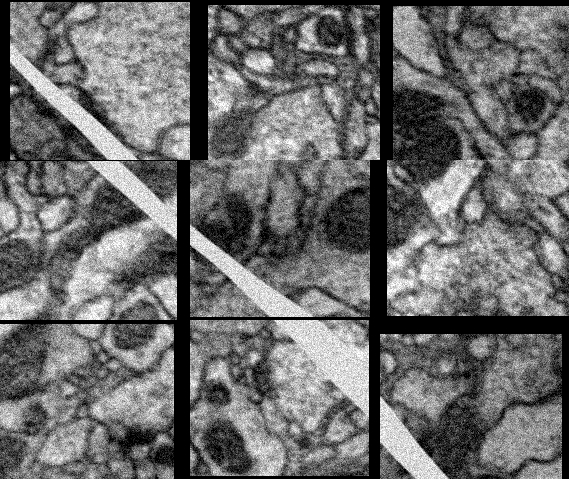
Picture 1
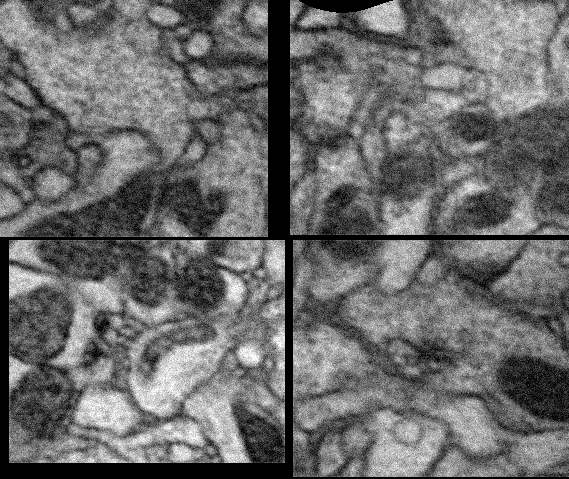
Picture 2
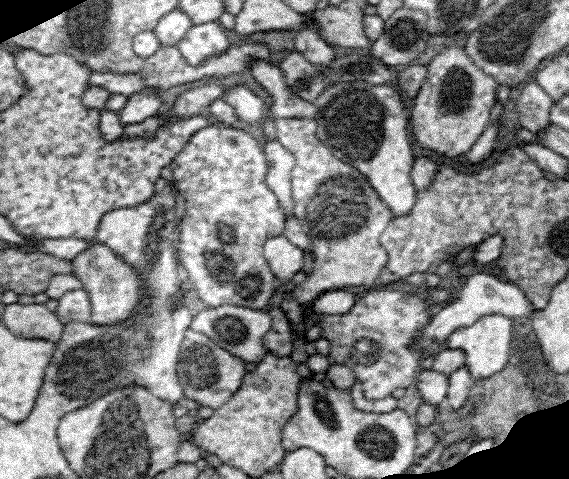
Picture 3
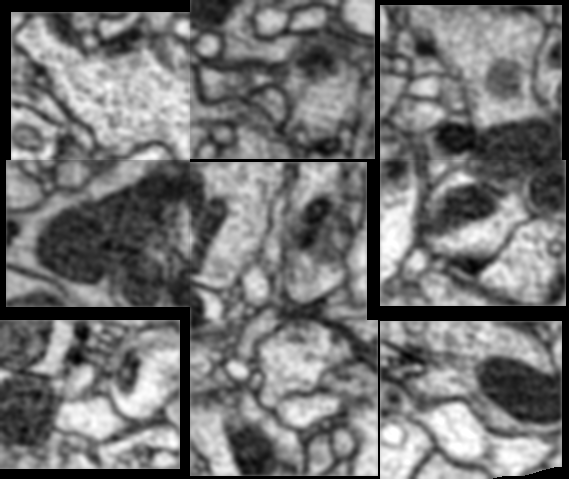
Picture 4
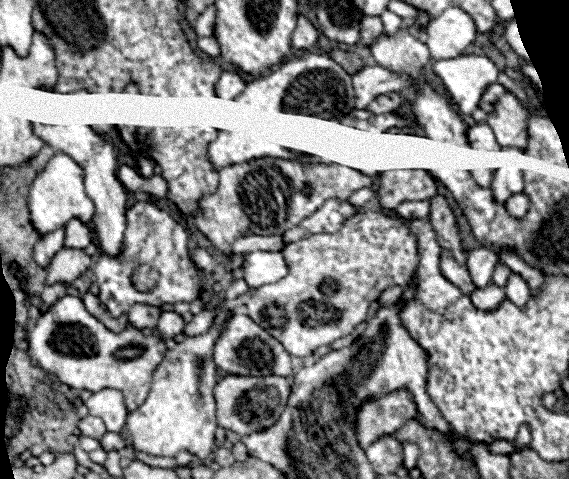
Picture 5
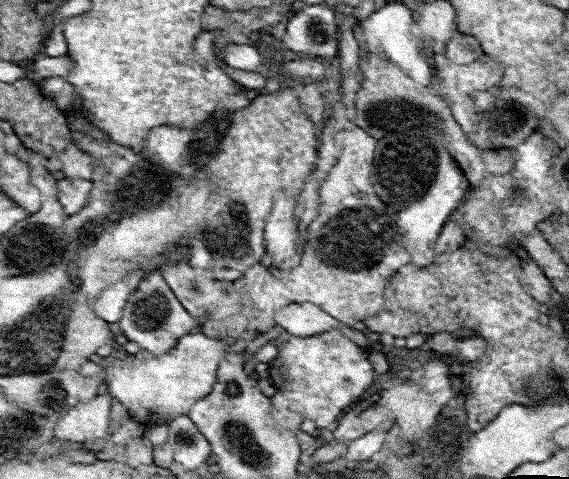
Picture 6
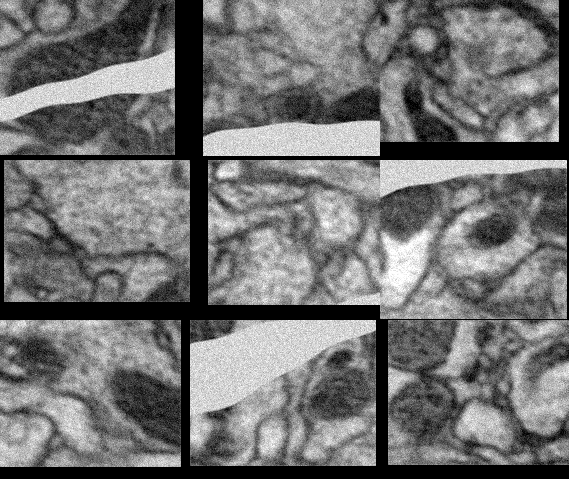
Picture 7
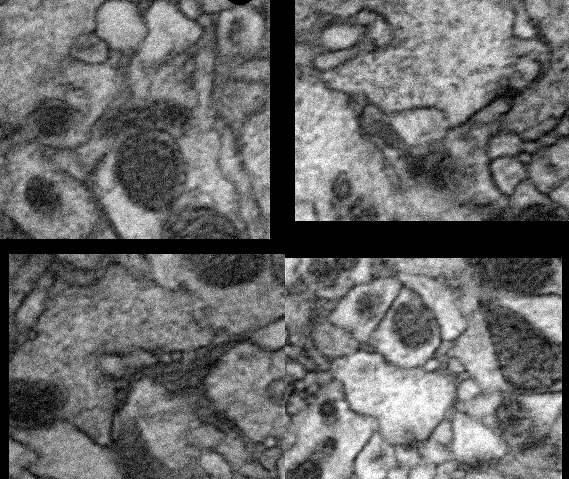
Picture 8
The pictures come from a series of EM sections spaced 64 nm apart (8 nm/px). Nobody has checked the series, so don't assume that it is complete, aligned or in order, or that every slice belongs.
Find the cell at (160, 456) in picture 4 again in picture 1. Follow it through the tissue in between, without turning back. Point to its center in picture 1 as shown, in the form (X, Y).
(144, 468)

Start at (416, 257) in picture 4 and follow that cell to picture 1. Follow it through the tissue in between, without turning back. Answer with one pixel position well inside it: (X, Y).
(474, 206)

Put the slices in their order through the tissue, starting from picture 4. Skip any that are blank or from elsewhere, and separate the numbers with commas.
4, 2, 7, 5, 3, 8, 6, 1

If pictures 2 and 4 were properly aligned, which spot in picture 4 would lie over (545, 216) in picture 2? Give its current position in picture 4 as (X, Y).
(537, 207)

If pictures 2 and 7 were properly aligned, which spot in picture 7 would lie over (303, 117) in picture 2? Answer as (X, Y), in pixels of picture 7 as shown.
(309, 235)

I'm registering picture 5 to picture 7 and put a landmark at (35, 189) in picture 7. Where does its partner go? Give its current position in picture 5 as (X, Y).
(520, 449)

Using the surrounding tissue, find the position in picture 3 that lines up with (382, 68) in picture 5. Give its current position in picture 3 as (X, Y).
(329, 54)

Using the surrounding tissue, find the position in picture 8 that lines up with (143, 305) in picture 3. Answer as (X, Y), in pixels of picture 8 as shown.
(449, 204)

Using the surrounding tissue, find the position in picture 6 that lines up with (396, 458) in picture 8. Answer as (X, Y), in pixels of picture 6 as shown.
(164, 440)

